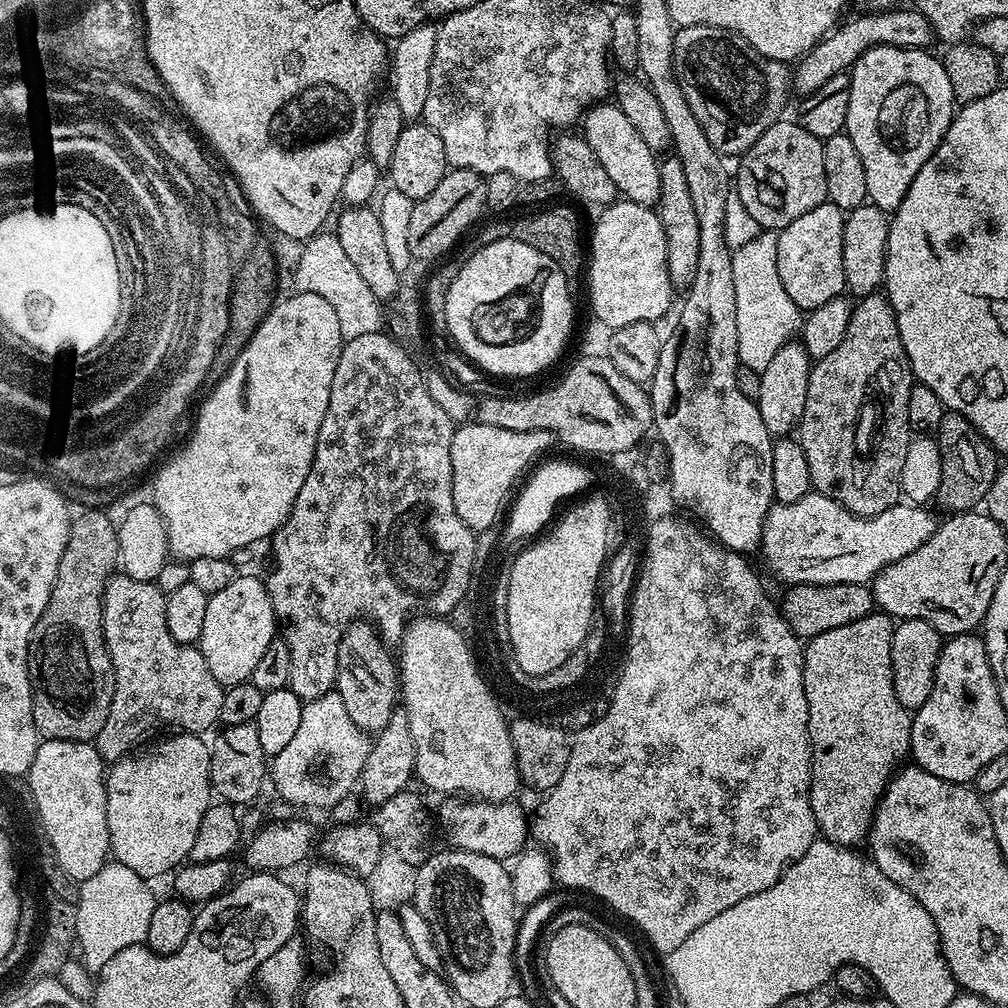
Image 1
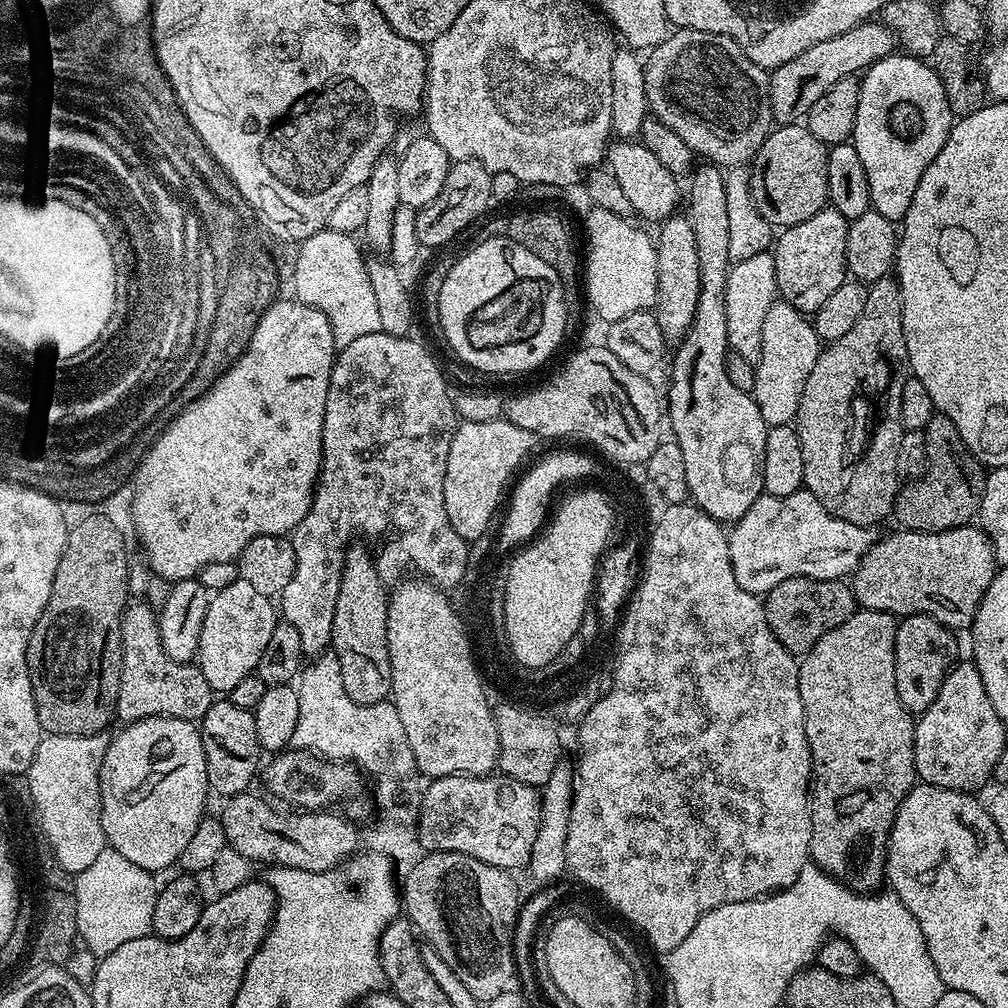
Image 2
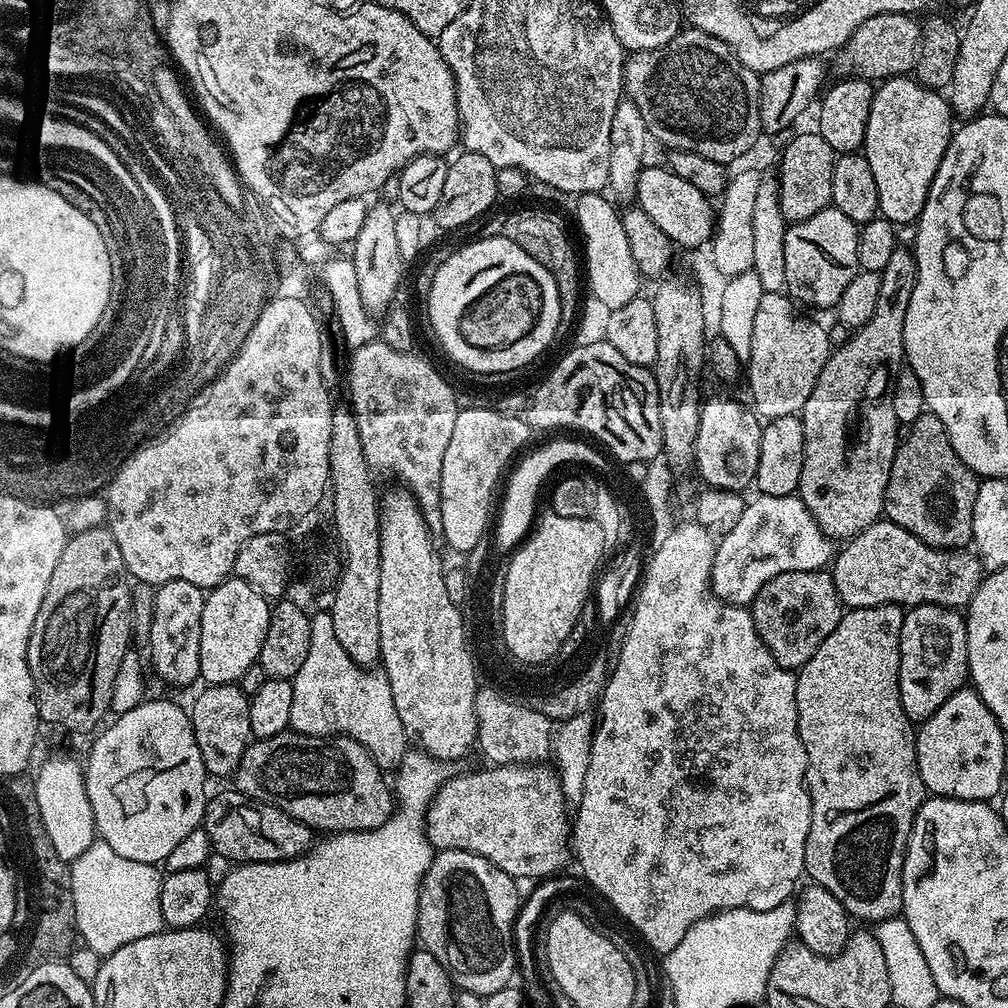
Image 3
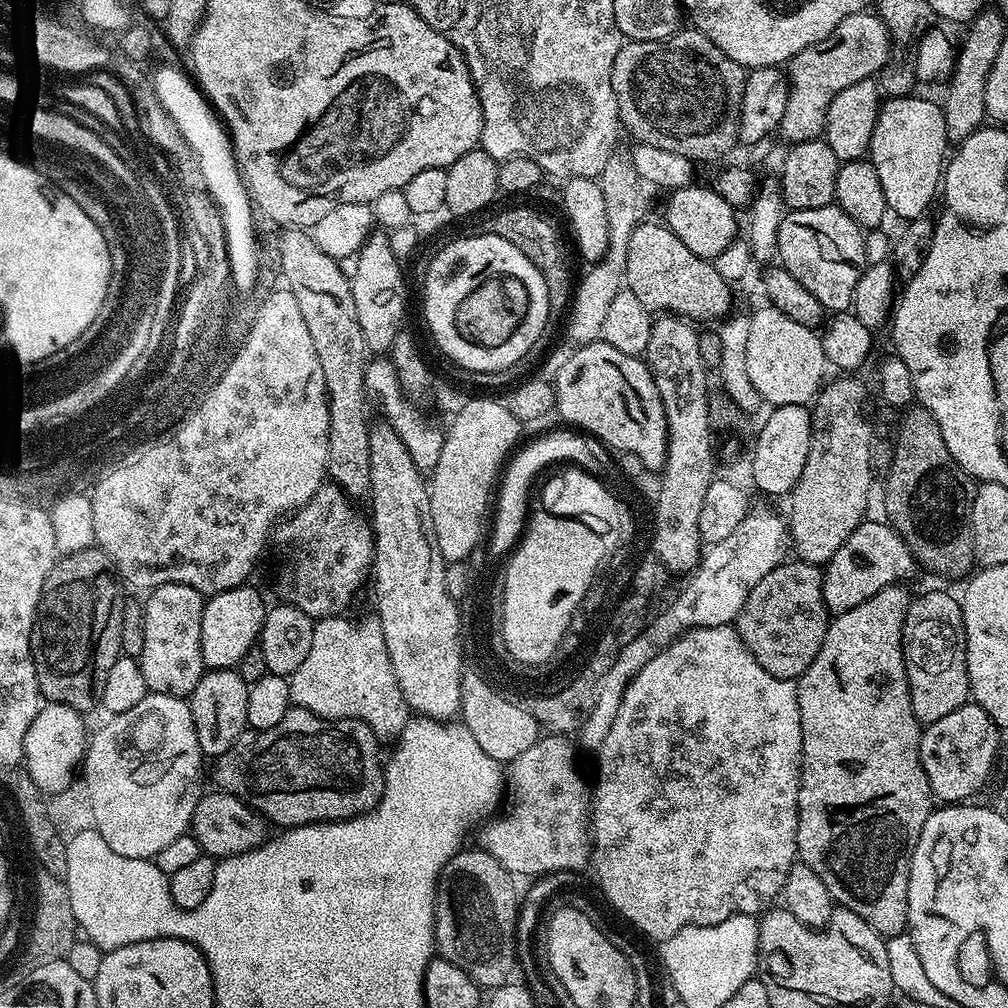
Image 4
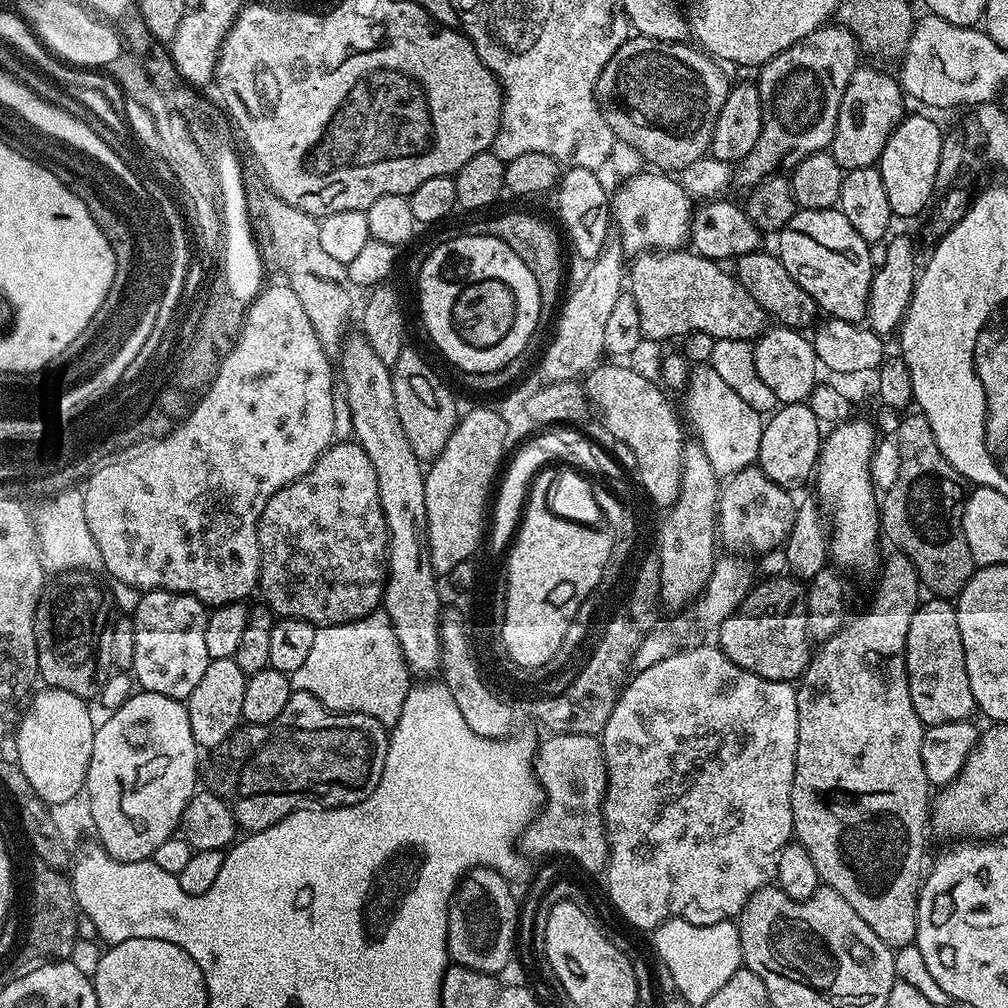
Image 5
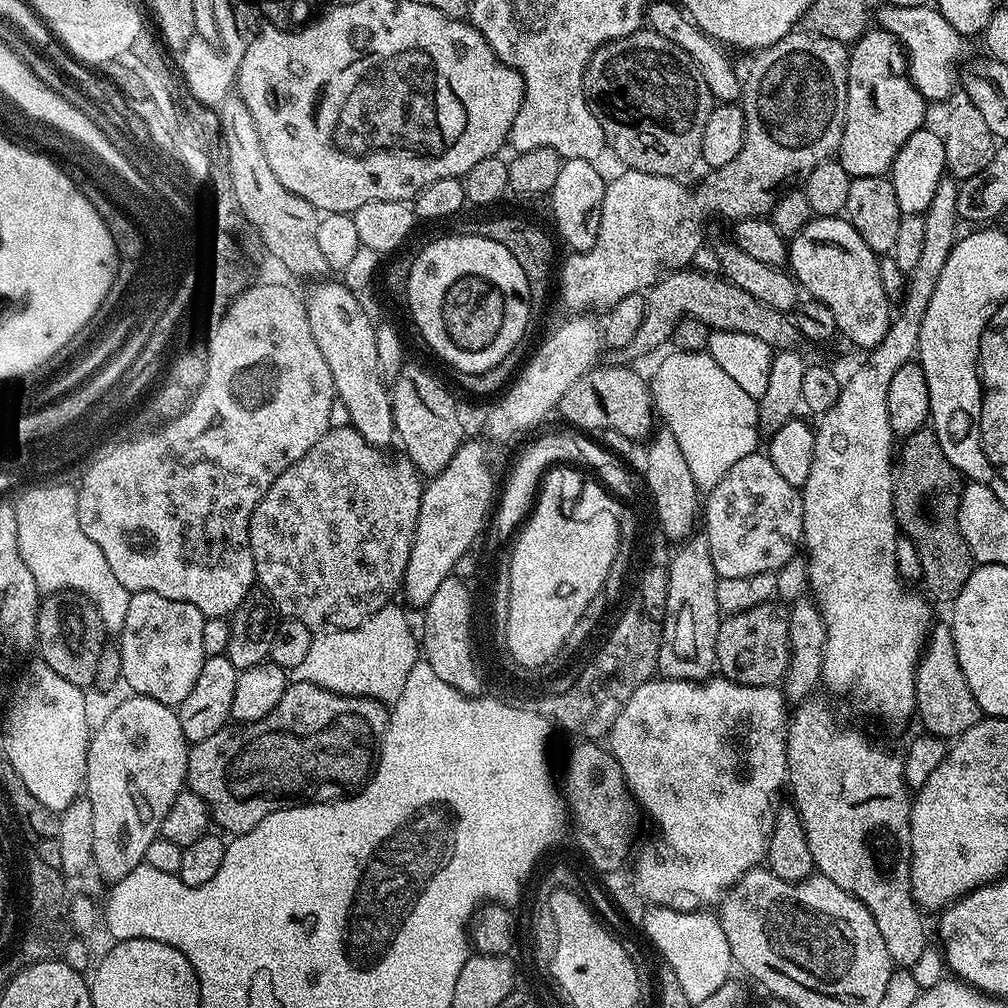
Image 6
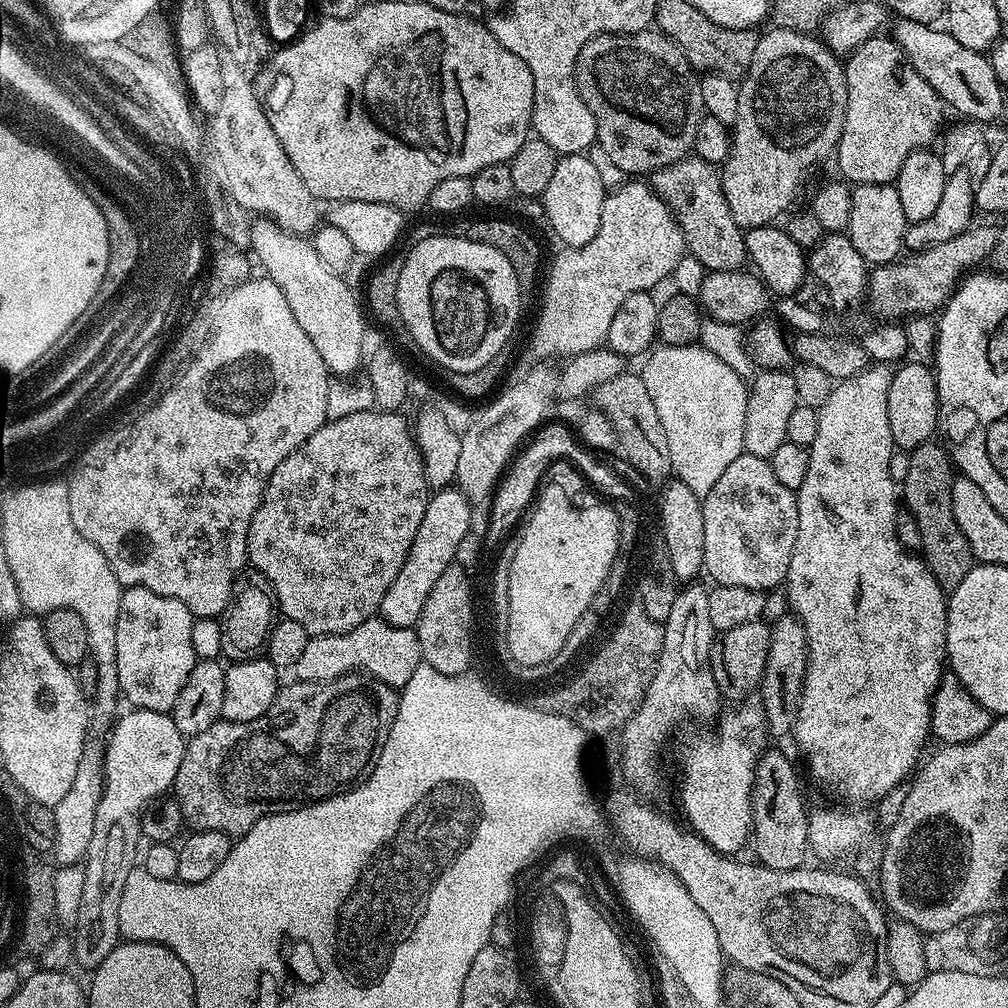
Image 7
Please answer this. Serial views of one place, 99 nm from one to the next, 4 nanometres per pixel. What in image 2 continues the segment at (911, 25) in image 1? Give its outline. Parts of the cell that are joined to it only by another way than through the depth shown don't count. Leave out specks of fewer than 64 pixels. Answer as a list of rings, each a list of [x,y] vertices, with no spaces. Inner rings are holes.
[[[873,18],[846,30],[846,34],[834,34],[834,38],[826,38],[826,42],[810,46],[810,50],[802,50],[798,58],[790,58],[790,62],[771,69],[768,81],[773,121],[777,125],[803,121],[810,106],[814,106],[814,102],[818,102],[818,98],[822,98],[822,94],[834,86],[834,82],[842,82],[842,78],[863,73],[875,60],[893,55],[897,48],[898,33]]]

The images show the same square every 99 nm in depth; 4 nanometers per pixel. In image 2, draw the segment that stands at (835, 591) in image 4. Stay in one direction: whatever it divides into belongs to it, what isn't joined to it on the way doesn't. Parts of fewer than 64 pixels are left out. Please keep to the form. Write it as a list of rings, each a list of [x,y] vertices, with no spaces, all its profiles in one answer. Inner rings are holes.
[[[970,523],[941,532],[895,531],[889,536],[881,535],[852,573],[850,583],[857,605],[869,612],[891,612],[897,618],[929,616],[950,629],[967,629],[998,571],[996,555],[984,529]]]

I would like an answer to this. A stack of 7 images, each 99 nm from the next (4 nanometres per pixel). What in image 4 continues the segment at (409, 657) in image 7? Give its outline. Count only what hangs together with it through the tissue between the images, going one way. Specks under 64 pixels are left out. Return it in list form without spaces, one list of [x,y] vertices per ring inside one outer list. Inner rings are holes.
[[[369,614],[365,620],[347,620],[347,615],[338,616],[322,616],[314,623],[314,638],[310,641],[310,650],[306,654],[302,666],[298,666],[298,670],[294,670],[294,674],[288,677],[288,685],[290,686],[290,698],[293,705],[310,710],[314,715],[321,716],[324,720],[360,720],[366,726],[370,726],[370,730],[374,730],[374,734],[381,741],[395,741],[402,734],[402,730],[408,725],[410,719],[410,709],[406,698],[402,698],[402,690],[398,686],[398,678],[394,674],[394,666],[390,662],[390,654],[386,650],[386,638],[382,634],[382,622],[379,616]]]

